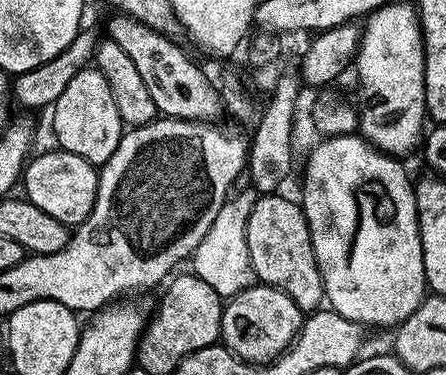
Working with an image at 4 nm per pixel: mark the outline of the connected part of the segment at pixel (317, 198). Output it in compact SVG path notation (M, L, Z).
M354 133L340 134L338 136L327 136L319 140L320 143L310 153L306 161L306 170L302 173L302 197L300 204L304 215L308 219L308 231L312 235L312 247L316 251L316 263L320 267L322 282L326 288L326 301L329 308L333 309L344 319L357 321L363 327L369 325L391 325L397 327L410 315L428 296L426 283L426 272L424 271L424 255L422 254L422 240L418 230L418 208L414 198L414 185L408 174L402 170L402 165L397 156L384 153L381 149L371 145L365 137Z

